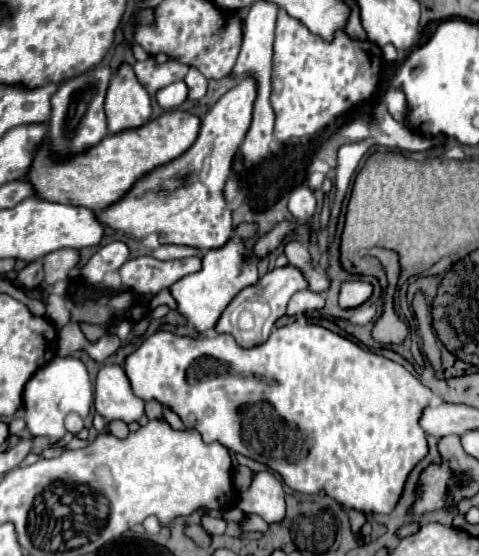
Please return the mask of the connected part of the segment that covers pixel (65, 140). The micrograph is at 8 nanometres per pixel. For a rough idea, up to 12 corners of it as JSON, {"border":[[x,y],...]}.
{"border":[[110,68],[64,82],[52,98],[50,142],[70,156],[108,134]]}

